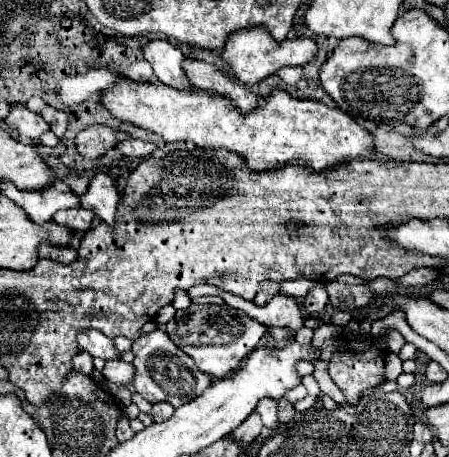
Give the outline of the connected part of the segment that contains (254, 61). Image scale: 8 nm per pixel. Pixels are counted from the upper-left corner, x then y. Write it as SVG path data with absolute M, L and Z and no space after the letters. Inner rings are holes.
M251 28L251 30L233 32L227 38L227 44L225 44L225 50L223 50L221 58L225 60L229 70L237 76L239 82L243 82L245 86L253 86L259 80L275 74L279 68L303 66L303 64L311 62L315 54L317 54L317 44L313 40L309 40L309 38L295 38L295 40L275 42L267 30Z

